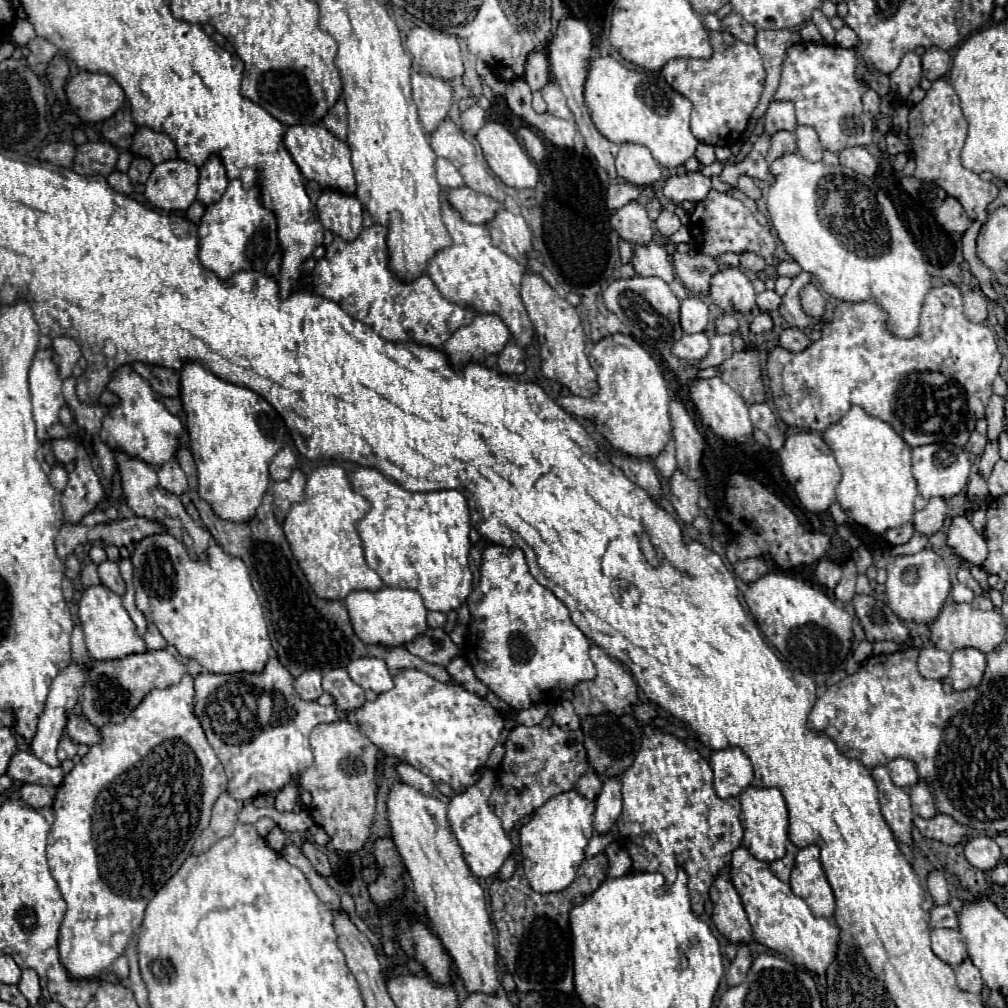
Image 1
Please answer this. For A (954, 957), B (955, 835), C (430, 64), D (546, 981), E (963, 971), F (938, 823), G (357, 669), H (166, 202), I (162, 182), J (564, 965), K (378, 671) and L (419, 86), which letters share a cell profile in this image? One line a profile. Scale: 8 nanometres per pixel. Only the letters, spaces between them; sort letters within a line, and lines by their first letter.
A
B F
C
D J
E
G K
H I
L

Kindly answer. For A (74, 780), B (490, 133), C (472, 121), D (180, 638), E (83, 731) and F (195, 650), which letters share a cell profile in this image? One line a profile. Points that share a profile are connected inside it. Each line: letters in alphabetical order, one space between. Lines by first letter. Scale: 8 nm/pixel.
A
B
C
D F
E

